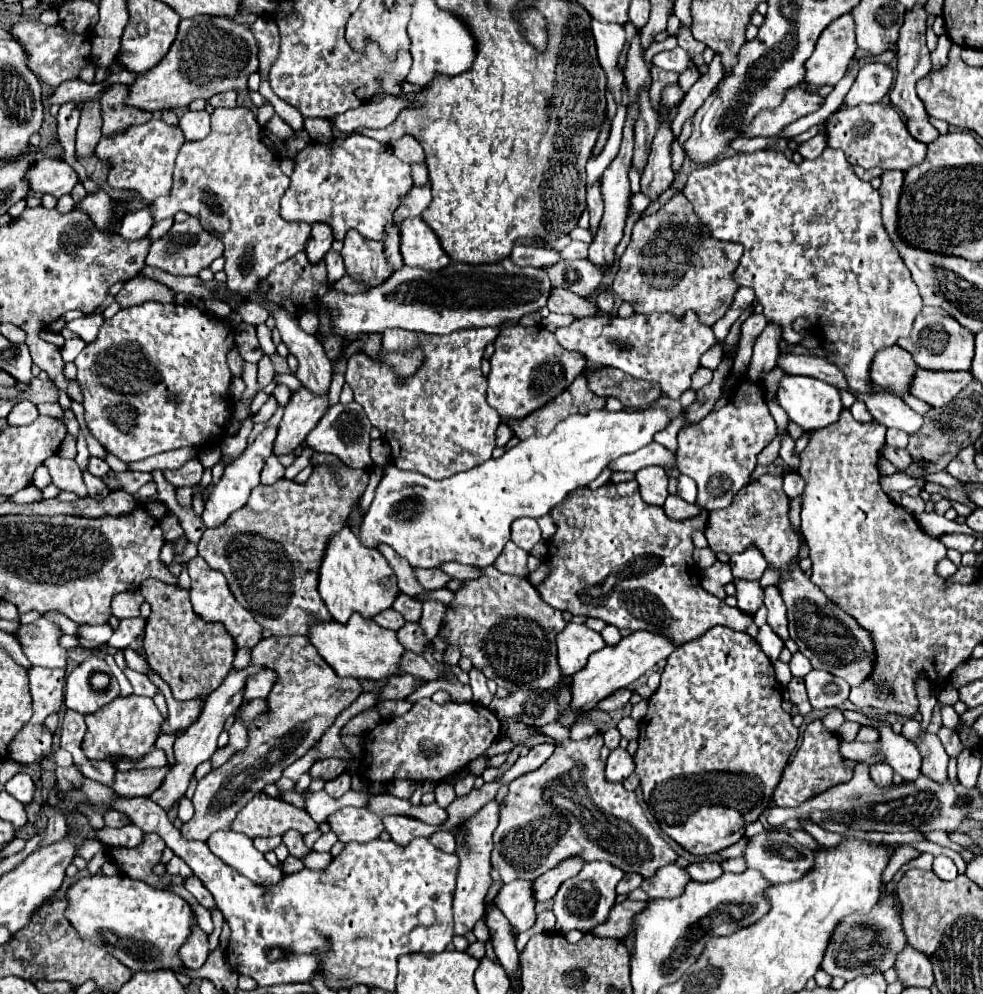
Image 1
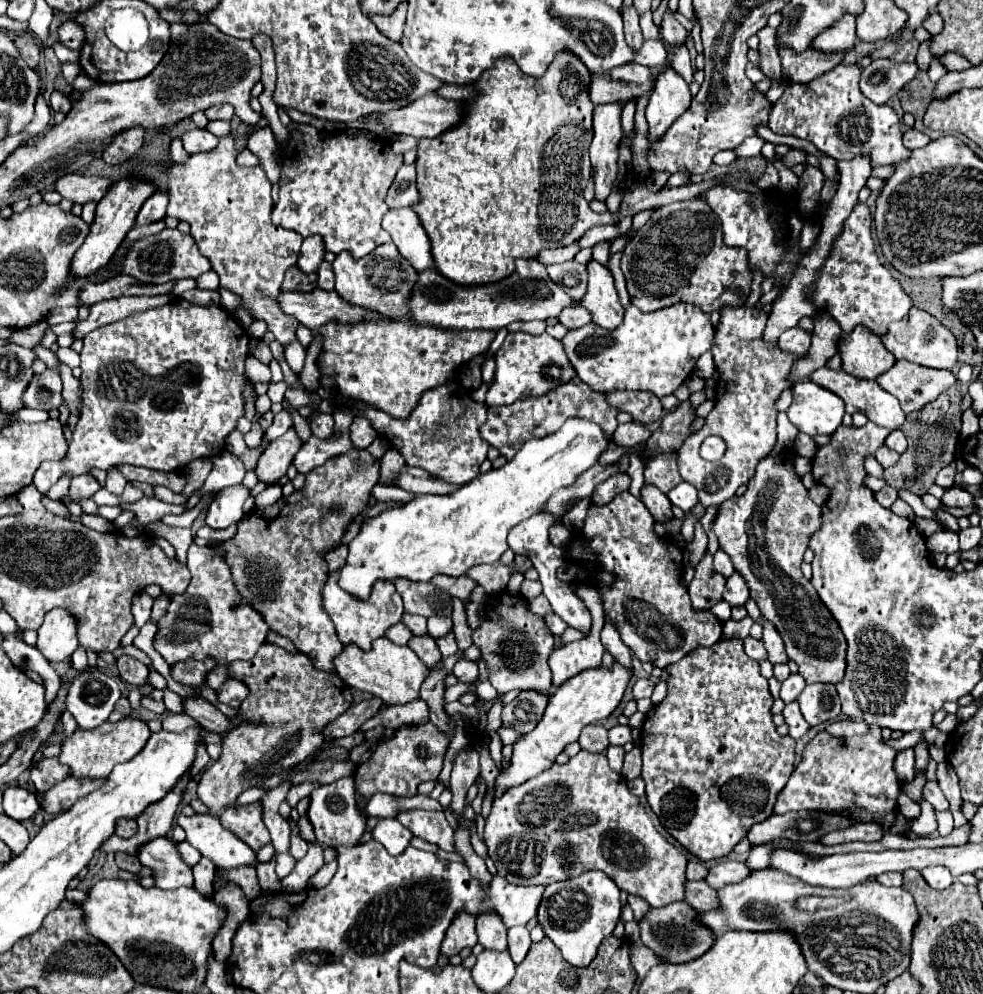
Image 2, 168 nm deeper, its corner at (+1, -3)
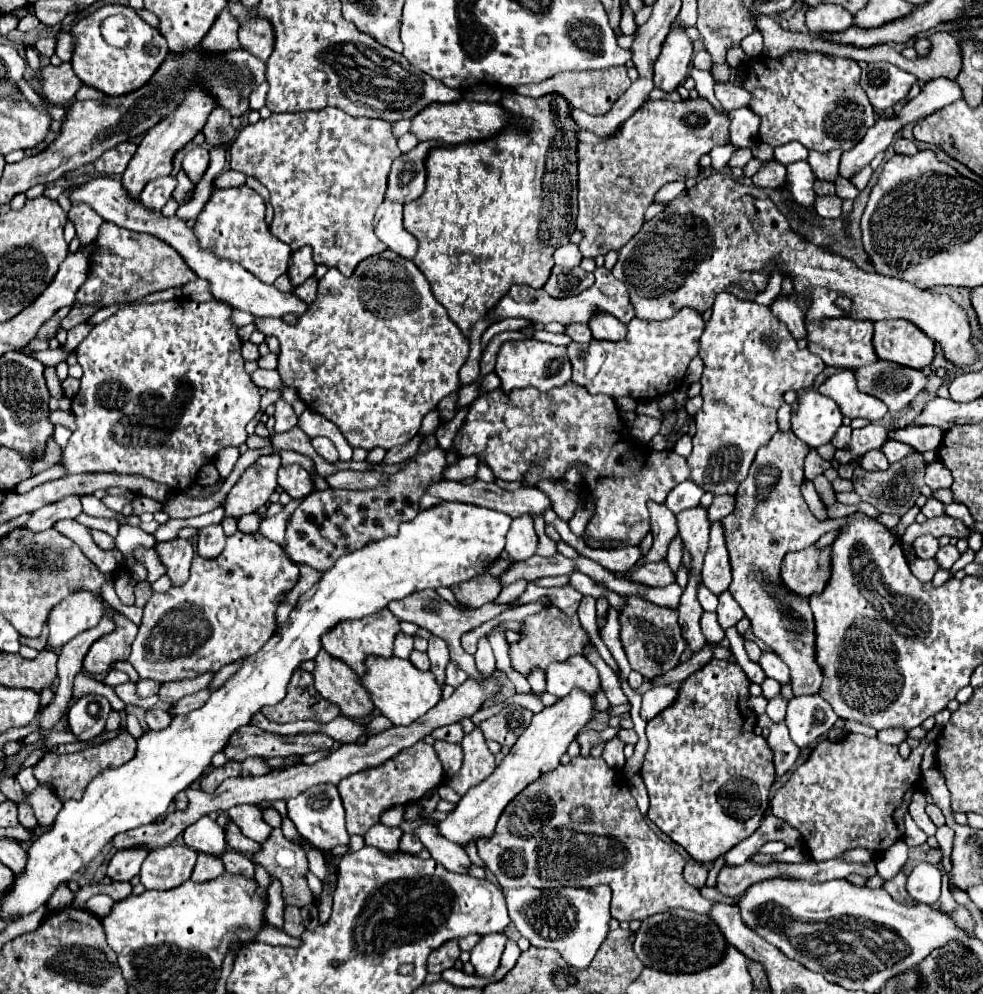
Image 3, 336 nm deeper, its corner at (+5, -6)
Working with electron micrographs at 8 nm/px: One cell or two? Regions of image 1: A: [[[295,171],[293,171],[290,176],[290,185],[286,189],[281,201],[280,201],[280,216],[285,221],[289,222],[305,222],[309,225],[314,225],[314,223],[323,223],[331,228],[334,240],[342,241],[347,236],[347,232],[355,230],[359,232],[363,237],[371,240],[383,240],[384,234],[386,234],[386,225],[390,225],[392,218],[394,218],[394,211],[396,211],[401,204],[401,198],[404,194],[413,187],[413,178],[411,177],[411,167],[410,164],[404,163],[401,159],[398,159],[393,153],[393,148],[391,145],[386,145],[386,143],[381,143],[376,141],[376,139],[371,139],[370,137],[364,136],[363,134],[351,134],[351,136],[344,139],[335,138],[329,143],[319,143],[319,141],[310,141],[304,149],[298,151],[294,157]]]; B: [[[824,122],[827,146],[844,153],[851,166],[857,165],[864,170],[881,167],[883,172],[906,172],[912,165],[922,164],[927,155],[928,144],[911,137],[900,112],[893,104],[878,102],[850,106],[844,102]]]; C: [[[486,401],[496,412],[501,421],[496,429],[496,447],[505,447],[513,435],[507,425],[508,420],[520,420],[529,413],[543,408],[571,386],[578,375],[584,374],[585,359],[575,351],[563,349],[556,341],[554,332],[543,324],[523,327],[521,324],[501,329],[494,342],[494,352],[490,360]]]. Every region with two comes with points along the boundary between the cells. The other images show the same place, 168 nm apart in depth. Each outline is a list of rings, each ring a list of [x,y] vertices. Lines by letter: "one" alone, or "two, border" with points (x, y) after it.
A: one
B: one
C: one

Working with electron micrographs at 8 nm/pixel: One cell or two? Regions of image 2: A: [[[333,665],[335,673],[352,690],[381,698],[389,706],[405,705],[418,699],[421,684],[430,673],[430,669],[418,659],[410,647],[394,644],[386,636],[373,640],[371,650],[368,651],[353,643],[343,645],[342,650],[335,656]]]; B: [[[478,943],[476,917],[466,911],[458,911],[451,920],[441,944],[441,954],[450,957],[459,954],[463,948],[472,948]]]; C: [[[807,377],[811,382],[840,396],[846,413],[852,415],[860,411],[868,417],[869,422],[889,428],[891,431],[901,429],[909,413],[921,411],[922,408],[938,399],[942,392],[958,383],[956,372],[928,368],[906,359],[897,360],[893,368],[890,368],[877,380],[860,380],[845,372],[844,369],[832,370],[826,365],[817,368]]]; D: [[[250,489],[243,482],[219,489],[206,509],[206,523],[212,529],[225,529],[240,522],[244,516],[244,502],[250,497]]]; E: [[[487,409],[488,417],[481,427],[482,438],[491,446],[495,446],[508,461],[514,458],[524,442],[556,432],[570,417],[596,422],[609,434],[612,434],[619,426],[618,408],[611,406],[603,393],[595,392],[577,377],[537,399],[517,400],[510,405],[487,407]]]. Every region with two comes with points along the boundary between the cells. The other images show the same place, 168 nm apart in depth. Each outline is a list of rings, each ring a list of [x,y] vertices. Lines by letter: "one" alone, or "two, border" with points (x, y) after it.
A: one
B: one
C: two, border (874, 381), (897, 399), (899, 406), (906, 415)
D: one
E: one

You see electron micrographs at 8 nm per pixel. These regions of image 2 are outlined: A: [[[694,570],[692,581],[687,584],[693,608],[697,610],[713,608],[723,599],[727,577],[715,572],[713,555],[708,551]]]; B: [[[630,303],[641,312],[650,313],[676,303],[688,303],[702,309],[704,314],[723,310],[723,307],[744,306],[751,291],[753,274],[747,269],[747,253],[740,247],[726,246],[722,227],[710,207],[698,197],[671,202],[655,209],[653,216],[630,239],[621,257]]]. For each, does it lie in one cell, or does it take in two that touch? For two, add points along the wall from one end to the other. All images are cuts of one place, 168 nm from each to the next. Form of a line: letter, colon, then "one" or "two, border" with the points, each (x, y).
A: one
B: one

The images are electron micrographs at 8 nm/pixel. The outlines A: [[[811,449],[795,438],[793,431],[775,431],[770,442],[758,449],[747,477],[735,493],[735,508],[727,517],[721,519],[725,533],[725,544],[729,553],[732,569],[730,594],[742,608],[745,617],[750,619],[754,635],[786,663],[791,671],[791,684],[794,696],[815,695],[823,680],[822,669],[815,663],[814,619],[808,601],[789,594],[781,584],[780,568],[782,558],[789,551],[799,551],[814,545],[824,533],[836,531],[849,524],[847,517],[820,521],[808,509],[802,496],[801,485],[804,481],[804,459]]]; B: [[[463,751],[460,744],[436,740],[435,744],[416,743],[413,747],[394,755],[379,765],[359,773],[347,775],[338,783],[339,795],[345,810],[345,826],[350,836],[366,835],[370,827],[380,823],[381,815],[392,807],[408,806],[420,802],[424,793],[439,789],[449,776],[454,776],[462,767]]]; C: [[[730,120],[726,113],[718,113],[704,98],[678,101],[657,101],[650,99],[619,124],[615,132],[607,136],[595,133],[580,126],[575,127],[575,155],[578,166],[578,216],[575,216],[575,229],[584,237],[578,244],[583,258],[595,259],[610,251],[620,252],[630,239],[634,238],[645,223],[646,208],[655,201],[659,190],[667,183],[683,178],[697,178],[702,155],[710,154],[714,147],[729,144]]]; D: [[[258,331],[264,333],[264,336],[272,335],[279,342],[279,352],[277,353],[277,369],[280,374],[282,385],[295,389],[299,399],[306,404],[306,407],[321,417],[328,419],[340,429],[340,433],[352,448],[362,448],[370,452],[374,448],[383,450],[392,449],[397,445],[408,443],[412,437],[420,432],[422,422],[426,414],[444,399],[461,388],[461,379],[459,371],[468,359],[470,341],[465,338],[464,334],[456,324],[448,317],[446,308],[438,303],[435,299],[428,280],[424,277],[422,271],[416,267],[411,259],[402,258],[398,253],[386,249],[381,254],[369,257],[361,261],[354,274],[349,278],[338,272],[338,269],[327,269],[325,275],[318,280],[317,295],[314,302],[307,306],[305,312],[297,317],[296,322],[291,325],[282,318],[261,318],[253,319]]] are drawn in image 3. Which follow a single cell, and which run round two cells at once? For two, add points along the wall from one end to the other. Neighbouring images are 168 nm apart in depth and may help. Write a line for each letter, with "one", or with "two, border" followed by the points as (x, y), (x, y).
A: one
B: two, border (433, 746), (440, 762), (446, 778)
C: one
D: one

